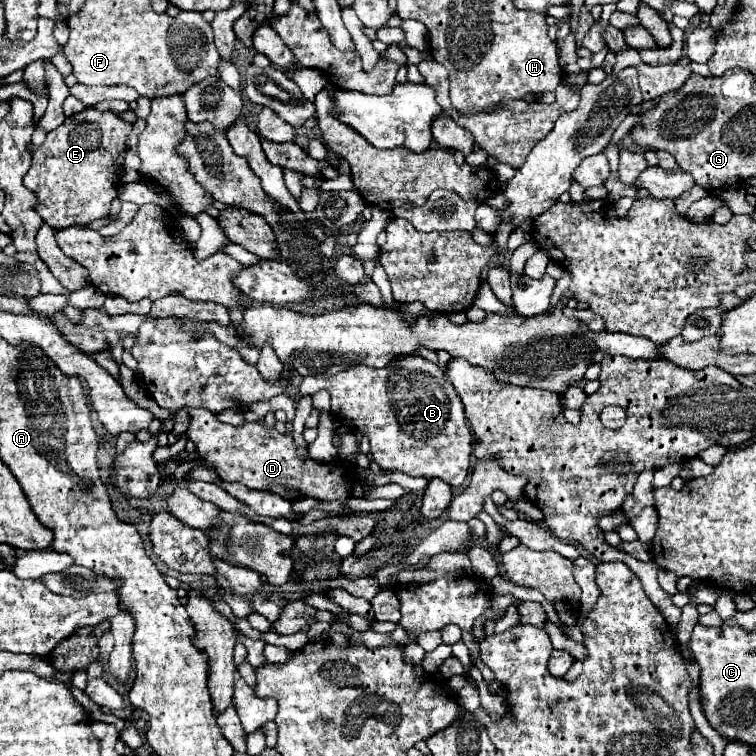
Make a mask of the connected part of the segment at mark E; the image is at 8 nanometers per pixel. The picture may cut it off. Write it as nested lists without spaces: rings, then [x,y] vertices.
[[[86,107],[78,115],[68,117],[60,127],[46,135],[44,145],[32,145],[32,167],[24,175],[24,185],[36,195],[36,211],[40,217],[54,229],[64,229],[72,225],[84,225],[94,219],[102,219],[108,215],[110,203],[118,193],[120,175],[118,169],[124,165],[126,155],[126,137],[132,131],[132,125],[122,121],[116,113],[98,111],[94,107]]]

